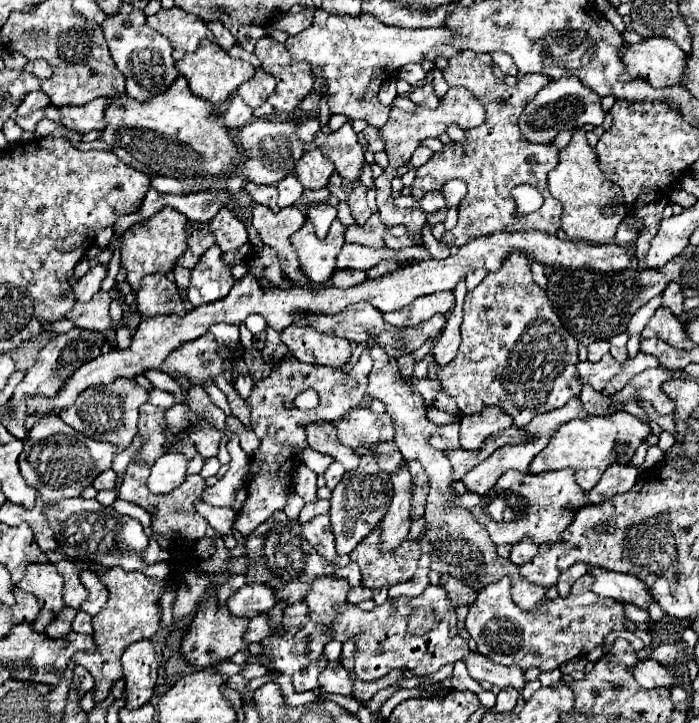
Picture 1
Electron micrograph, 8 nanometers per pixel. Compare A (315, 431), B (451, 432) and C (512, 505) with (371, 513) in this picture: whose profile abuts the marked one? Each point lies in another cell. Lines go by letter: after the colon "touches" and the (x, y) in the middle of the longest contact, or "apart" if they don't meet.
A: touches (356, 467)
B: apart
C: apart

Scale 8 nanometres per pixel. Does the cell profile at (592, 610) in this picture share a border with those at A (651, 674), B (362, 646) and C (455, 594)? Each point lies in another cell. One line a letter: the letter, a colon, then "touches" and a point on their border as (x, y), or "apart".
A: apart
B: touches (500, 663)
C: touches (474, 599)

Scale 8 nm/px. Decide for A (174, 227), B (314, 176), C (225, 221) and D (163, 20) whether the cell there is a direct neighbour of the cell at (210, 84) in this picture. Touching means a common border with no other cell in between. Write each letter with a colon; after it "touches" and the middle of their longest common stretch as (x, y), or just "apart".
A: apart
B: apart
C: apart
D: touches (199, 44)

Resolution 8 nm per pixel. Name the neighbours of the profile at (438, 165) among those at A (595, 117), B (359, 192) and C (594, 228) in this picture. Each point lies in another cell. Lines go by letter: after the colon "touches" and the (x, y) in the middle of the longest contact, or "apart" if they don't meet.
A: touches (523, 134)
B: apart
C: touches (551, 193)

